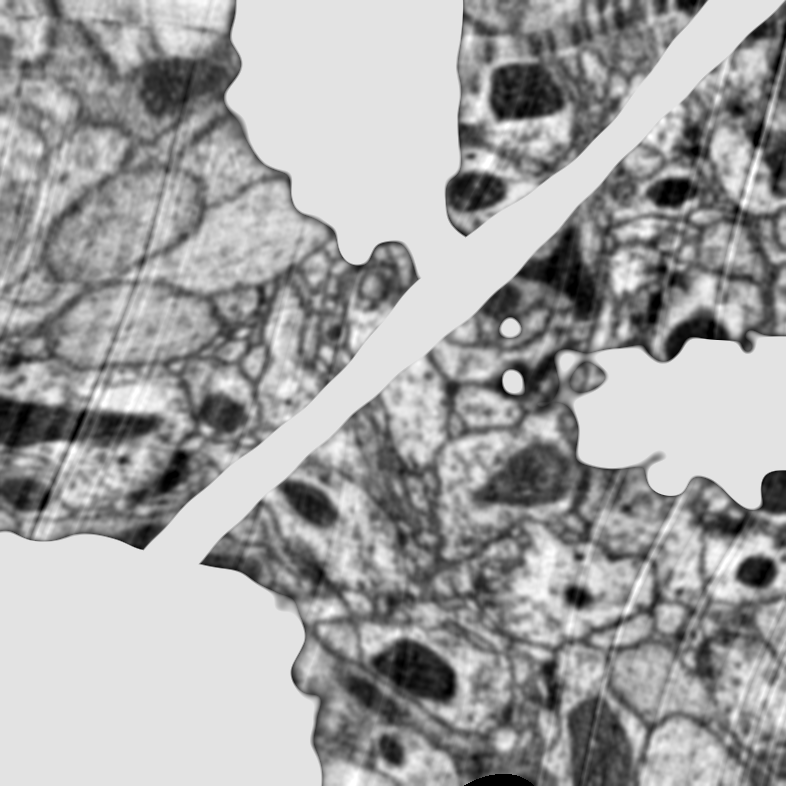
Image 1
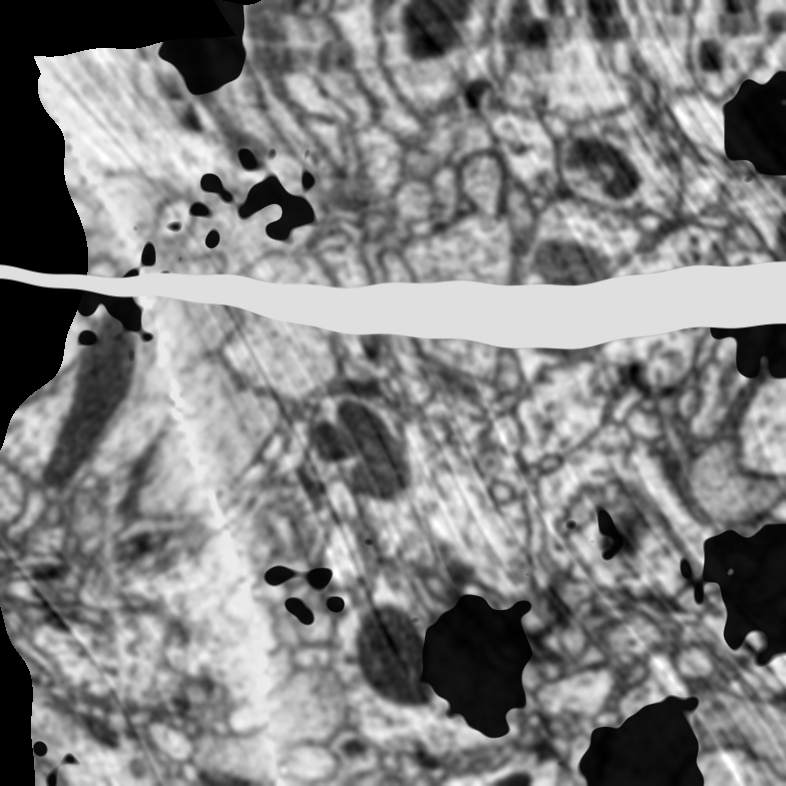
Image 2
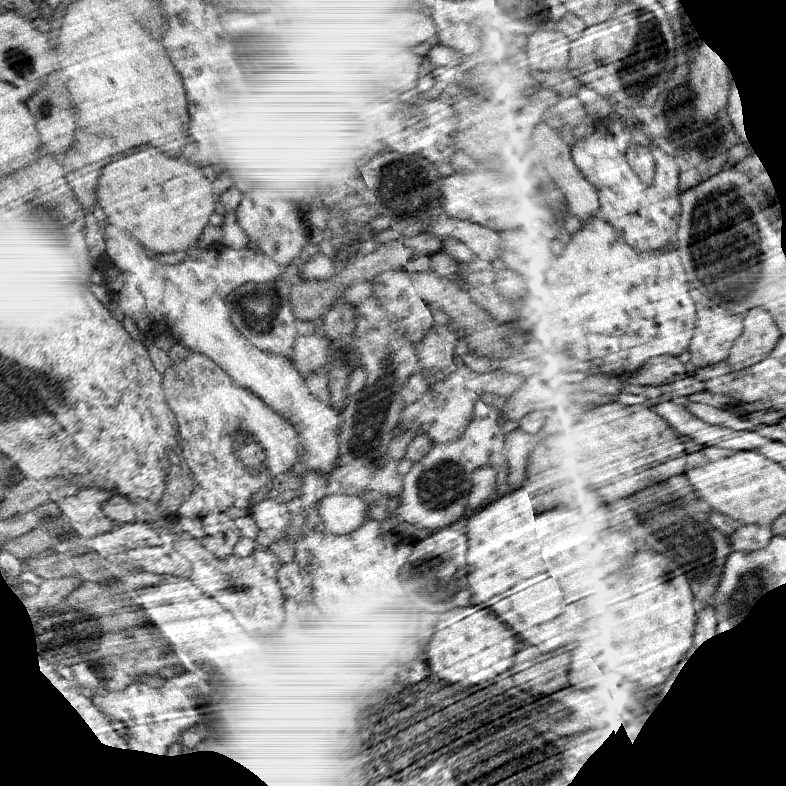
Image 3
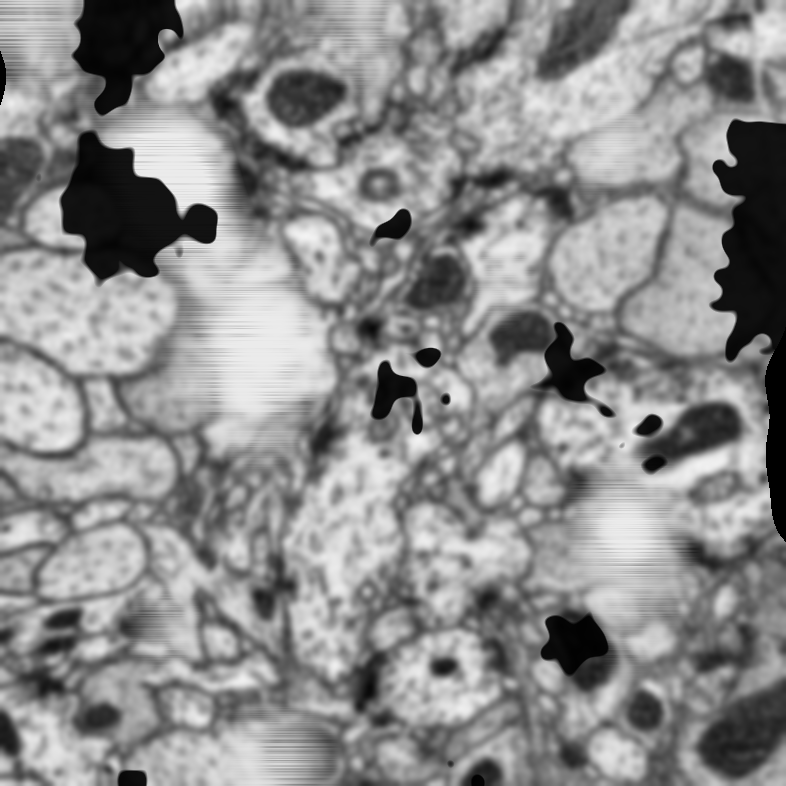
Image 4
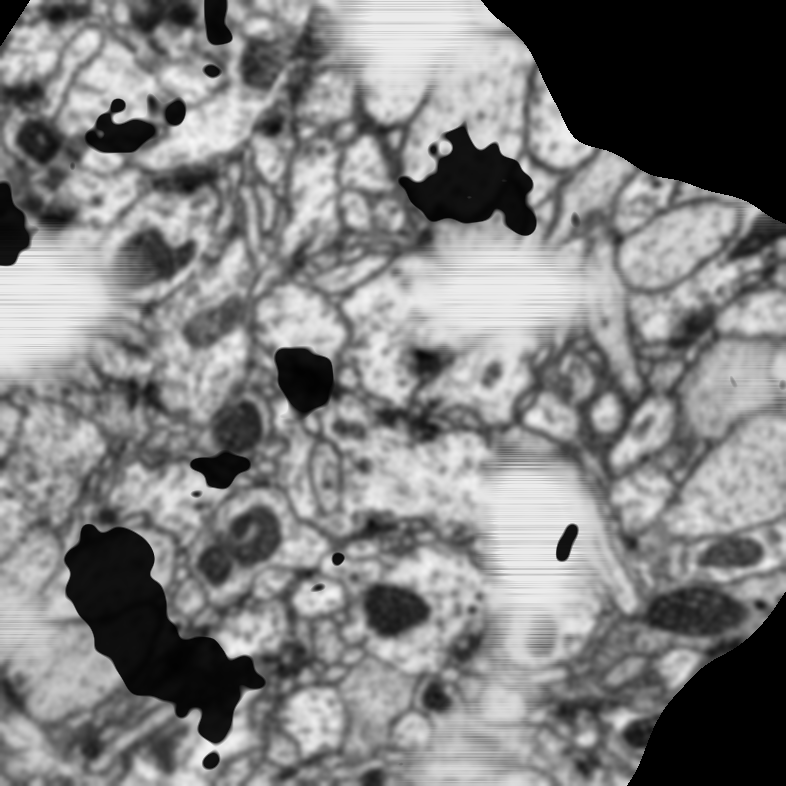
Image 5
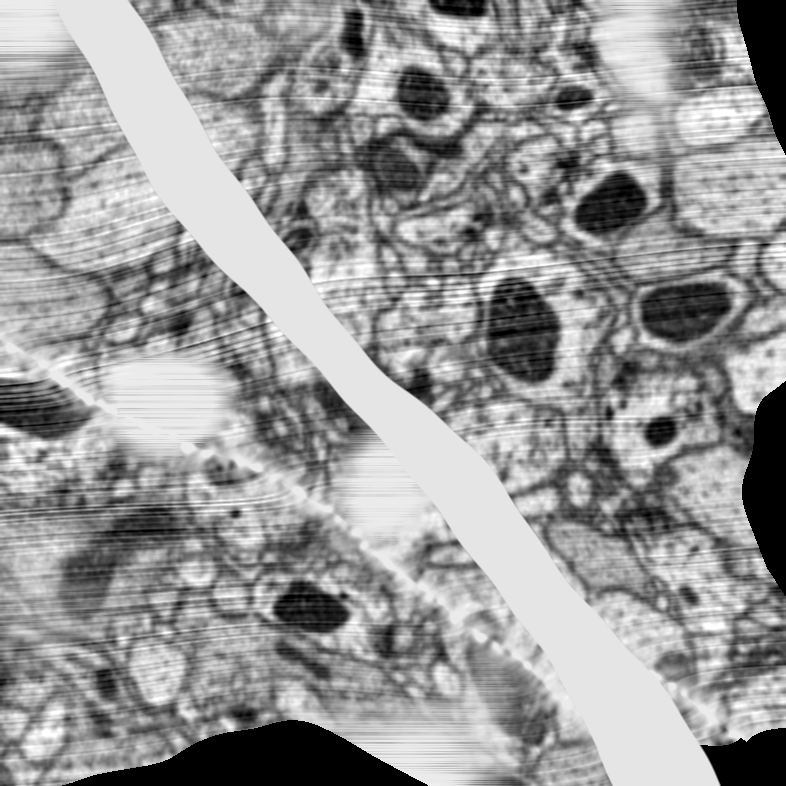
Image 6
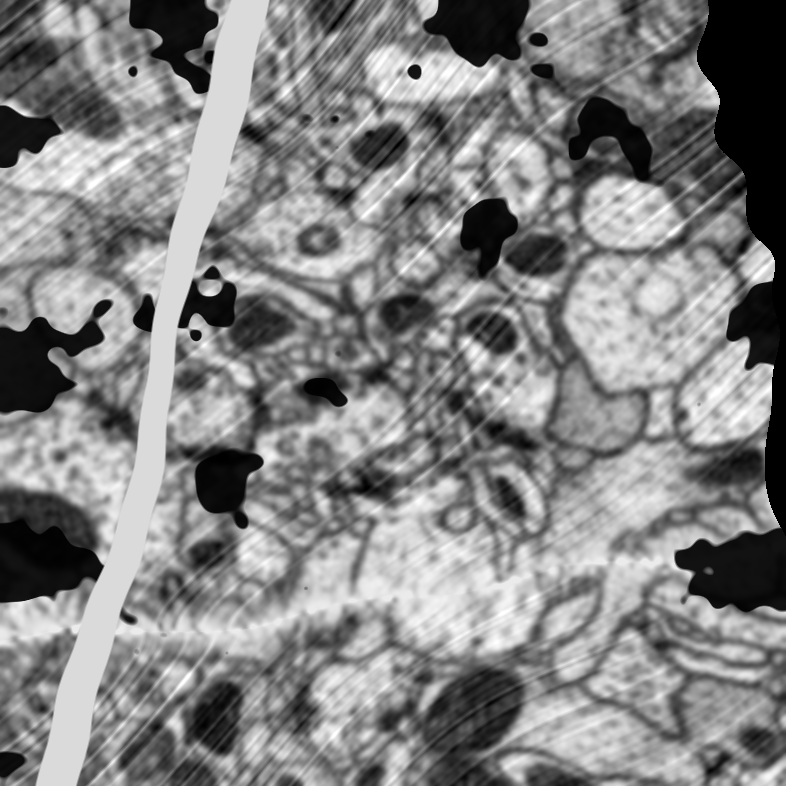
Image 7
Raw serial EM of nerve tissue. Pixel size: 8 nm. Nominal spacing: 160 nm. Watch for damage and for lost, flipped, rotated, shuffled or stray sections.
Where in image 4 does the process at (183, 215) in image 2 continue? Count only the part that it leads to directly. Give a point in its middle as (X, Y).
(687, 64)

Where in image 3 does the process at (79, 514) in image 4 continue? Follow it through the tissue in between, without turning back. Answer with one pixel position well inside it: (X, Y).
(749, 539)

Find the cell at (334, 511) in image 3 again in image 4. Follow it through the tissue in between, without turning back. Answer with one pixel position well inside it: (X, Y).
(327, 273)

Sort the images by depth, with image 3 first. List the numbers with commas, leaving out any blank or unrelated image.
3, 7, 4, 5, 2, 6, 1

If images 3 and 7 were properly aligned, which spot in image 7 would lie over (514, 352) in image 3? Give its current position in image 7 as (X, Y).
(440, 473)

